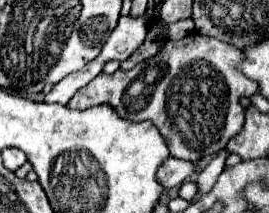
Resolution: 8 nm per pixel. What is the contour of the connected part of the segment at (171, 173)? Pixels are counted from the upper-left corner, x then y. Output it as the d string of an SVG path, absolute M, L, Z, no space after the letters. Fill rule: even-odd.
M168 158L162 164L162 168L158 170L158 182L164 188L174 188L174 186L180 186L182 182L186 182L188 178L192 178L194 172L196 172L196 162Z

